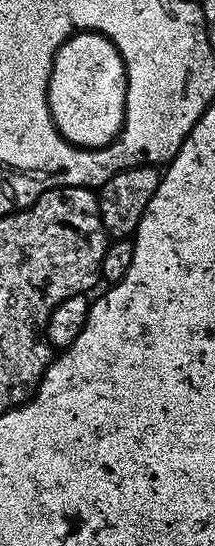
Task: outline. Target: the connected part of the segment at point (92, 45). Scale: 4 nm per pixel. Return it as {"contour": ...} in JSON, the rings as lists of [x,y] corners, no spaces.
{"contour":[[[96,31],[75,32],[54,57],[47,104],[55,128],[84,150],[107,147],[119,135],[127,113],[127,70],[120,51]]]}

